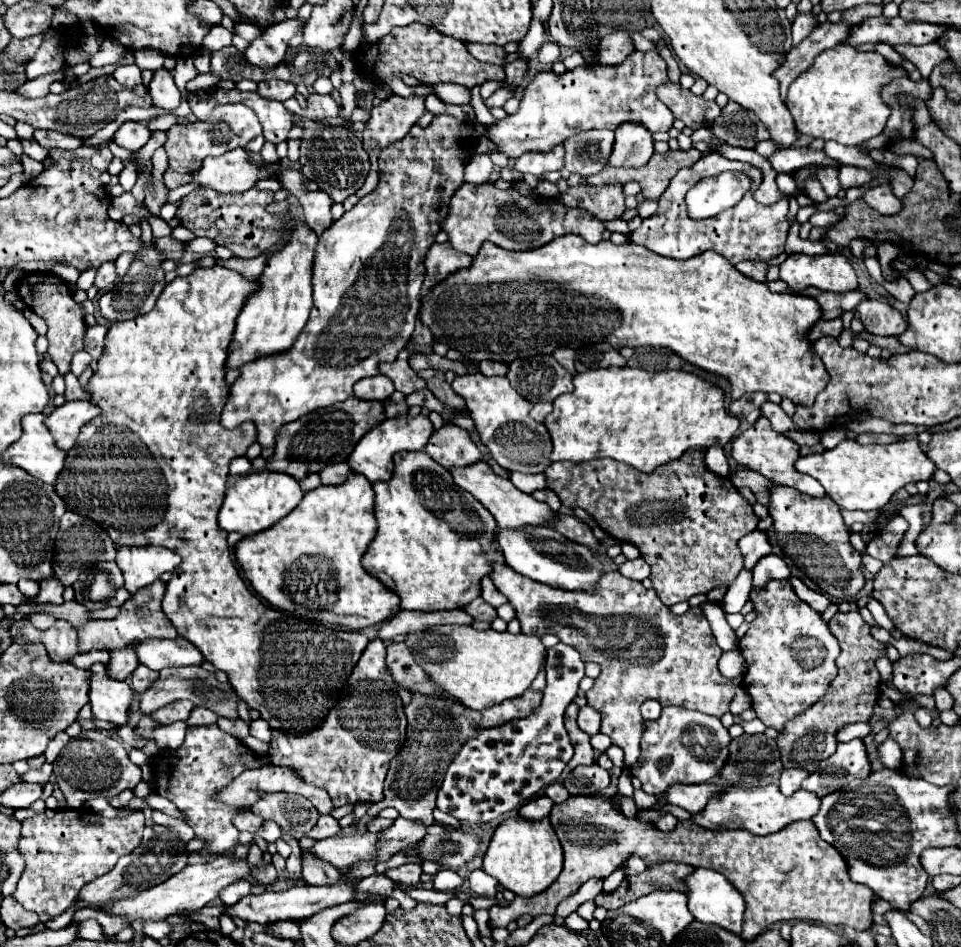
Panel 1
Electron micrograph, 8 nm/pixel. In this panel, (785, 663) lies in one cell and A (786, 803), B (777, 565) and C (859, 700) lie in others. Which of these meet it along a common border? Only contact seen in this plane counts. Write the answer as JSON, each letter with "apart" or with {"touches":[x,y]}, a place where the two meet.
{"A":"apart","B":{"touches":[770,580]},"C":{"touches":[828,685]}}

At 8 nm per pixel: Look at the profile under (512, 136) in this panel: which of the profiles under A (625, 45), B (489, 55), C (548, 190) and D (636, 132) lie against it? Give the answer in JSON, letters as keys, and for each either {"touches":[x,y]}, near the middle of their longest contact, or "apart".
{"A":{"touches":[617,64]},"B":"apart","C":"apart","D":{"touches":[635,121]}}

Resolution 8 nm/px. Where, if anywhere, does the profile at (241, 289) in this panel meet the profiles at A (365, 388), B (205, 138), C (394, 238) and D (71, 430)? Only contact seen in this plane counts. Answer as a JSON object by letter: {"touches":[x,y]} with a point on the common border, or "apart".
{"A":"apart","B":"apart","C":{"touches":[237,426]},"D":{"touches":[86,422]}}

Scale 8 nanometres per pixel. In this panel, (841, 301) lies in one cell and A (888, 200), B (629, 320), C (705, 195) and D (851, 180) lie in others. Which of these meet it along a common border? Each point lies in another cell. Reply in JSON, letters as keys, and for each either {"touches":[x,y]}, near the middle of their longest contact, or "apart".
{"A":"apart","B":{"touches":[814,300]},"C":"apart","D":"apart"}

